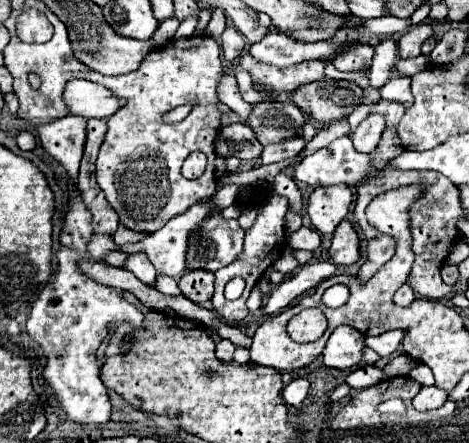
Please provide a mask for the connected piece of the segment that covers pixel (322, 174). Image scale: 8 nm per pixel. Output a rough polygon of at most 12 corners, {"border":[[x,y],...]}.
{"border":[[342,136],[306,156],[294,180],[308,186],[358,186],[372,156]]}

